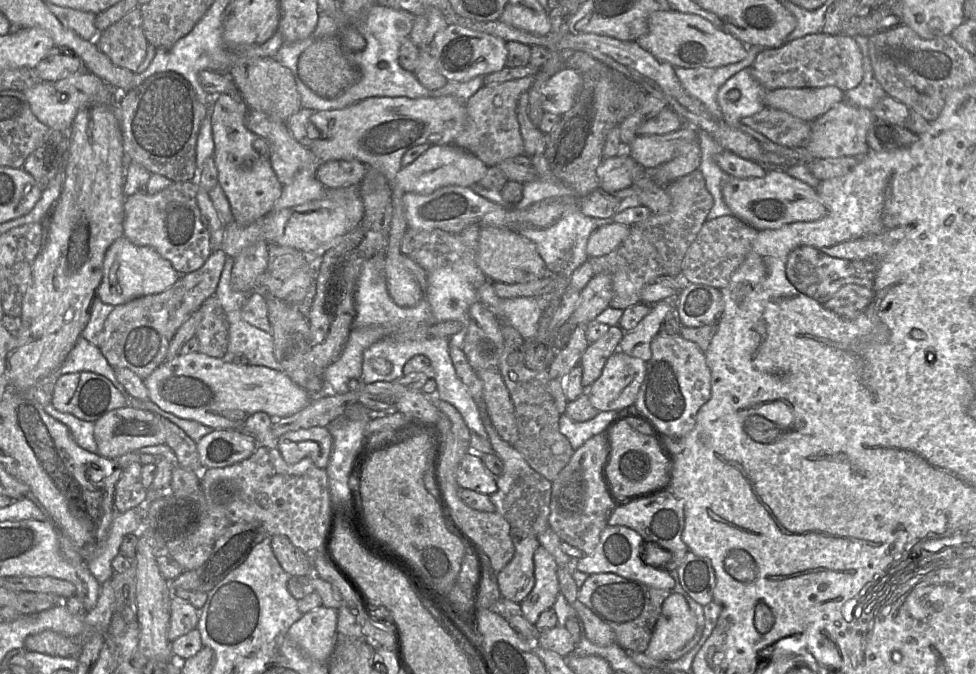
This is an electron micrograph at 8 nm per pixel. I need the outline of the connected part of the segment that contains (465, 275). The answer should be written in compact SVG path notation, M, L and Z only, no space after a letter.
M470 225L458 234L465 245L464 254L456 261L427 273L426 299L431 307L432 322L458 321L461 330L448 338L449 345L457 348L463 346L468 327L468 310L472 304L478 301L479 287L488 281L476 264L476 253L480 230L479 225Z

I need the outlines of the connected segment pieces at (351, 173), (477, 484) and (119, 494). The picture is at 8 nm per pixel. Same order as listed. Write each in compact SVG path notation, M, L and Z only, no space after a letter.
M333 159L321 163L316 177L327 188L346 188L359 185L367 167L357 160Z
M470 449L459 464L456 480L460 488L473 490L488 496L497 491L496 477L486 469L481 456Z
M131 462L123 468L115 486L115 514L137 507L146 499L147 490L141 482L142 466L140 462Z

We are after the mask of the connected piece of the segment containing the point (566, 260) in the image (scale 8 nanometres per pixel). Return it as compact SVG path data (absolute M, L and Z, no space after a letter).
M578 210L564 214L558 221L546 228L521 226L516 228L521 235L532 241L543 259L548 274L570 278L572 272L588 260L586 254L590 235L598 228L614 223L613 218L600 219L585 216Z

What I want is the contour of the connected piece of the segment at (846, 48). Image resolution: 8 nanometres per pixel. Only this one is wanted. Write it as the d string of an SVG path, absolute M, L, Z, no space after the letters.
M809 34L778 48L761 51L750 67L753 78L767 91L778 88L818 88L835 86L843 92L859 85L863 78L863 56L849 34Z

